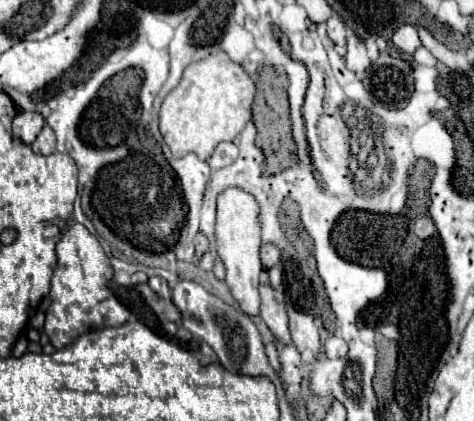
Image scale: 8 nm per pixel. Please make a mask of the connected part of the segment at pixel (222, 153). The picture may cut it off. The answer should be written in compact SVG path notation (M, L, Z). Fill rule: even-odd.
M221 142L207 162L213 170L219 170L219 168L225 168L225 166L233 164L237 160L237 152L239 150L237 150L235 142Z

